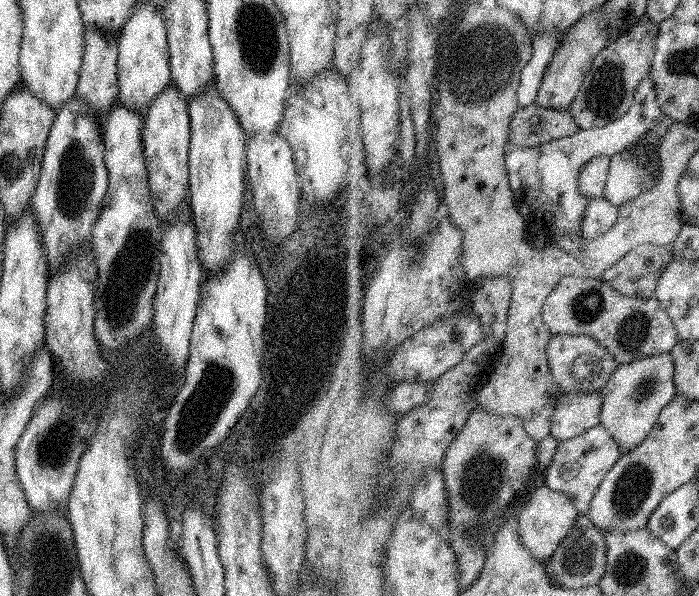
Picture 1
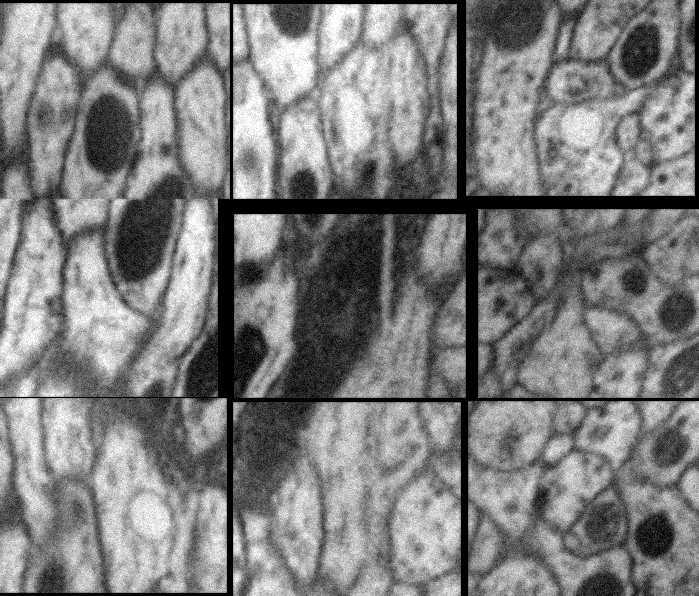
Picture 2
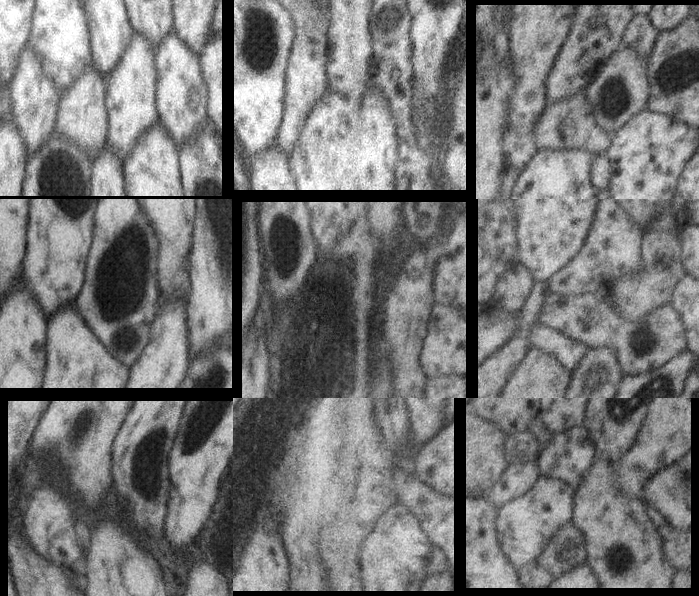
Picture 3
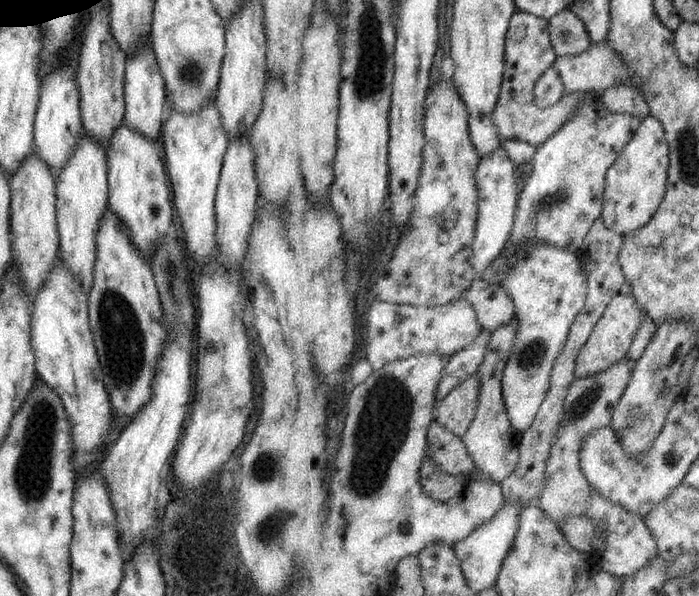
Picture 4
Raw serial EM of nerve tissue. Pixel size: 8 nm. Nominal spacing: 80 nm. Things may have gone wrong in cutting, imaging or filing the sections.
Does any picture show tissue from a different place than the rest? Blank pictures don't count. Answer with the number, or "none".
none

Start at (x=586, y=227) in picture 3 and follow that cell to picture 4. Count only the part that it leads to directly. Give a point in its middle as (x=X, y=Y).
(x=499, y=199)

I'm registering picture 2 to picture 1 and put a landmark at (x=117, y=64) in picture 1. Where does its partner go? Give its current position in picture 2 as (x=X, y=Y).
(x=155, y=14)

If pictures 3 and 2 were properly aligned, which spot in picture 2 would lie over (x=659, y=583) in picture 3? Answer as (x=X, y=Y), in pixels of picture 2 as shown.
(x=693, y=560)

